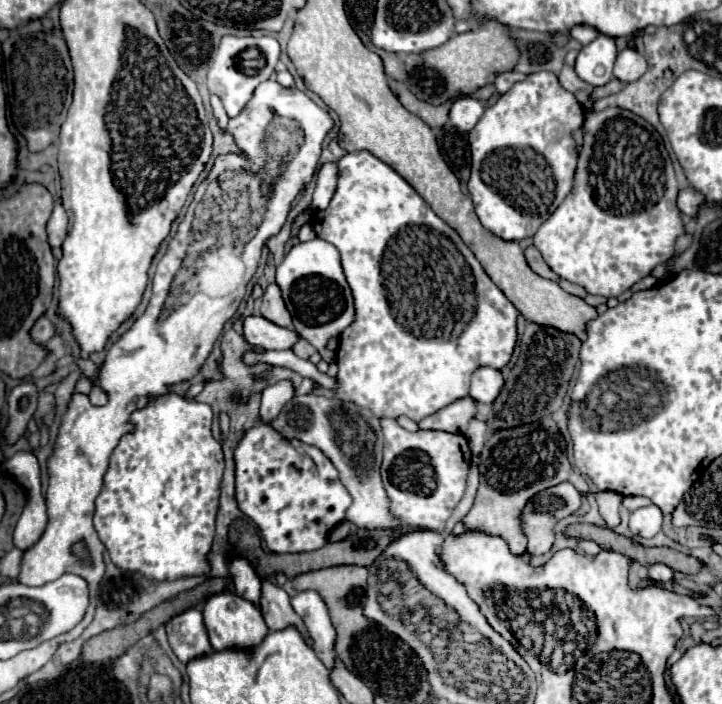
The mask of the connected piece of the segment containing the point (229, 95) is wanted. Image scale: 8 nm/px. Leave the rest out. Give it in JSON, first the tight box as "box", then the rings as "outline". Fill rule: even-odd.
{"box":[206,36,280,118],"outline":[[[224,36],[222,38],[218,52],[214,56],[214,62],[208,70],[206,84],[208,84],[208,90],[222,100],[230,118],[240,114],[240,110],[252,98],[252,90],[256,90],[256,86],[260,82],[264,82],[272,76],[274,66],[278,62],[278,56],[280,56],[280,44],[274,36],[262,36],[262,38]]]}

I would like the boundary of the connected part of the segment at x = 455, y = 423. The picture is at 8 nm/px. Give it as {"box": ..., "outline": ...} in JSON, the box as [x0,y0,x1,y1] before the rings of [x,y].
{"box":[418,396,476,434],"outline":[[[466,396],[448,404],[436,414],[430,414],[428,418],[420,420],[418,426],[420,430],[444,430],[444,432],[464,434],[474,414],[476,414],[476,402],[470,396]]]}

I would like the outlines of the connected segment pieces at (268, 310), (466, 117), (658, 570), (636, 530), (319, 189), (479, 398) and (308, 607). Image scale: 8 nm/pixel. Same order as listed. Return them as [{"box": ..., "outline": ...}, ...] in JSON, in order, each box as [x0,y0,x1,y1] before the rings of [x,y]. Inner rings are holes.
[{"box":[260,284,292,328],"outline":[[[270,284],[266,290],[264,290],[264,296],[262,296],[262,304],[260,304],[260,312],[266,320],[278,324],[278,326],[284,326],[288,328],[292,324],[292,318],[284,306],[284,300],[282,300],[282,294],[280,294],[280,288],[278,284]]]},{"box":[450,96,484,132],"outline":[[[460,96],[450,108],[450,122],[462,132],[470,132],[482,114],[484,114],[484,104],[480,100],[472,96]]]},{"box":[648,564,674,582],"outline":[[[654,564],[648,568],[648,578],[654,582],[668,582],[668,580],[672,580],[672,576],[674,576],[674,572],[664,564]]]},{"box":[630,504,662,538],"outline":[[[654,504],[630,514],[630,532],[634,536],[652,538],[660,532],[660,528],[662,528],[662,512]]]},{"box":[312,164,338,210],"outline":[[[324,164],[318,174],[316,174],[316,190],[312,196],[312,208],[314,210],[326,210],[334,190],[336,190],[336,180],[338,180],[338,170],[336,164]]]},{"box":[470,366,504,404],"outline":[[[482,366],[474,372],[472,376],[472,388],[470,388],[470,396],[476,402],[484,402],[484,404],[492,404],[496,400],[496,396],[500,394],[504,386],[504,378],[500,374],[500,370]]]},{"box":[292,590,336,670],"outline":[[[306,590],[306,592],[298,592],[292,598],[292,608],[302,618],[306,634],[312,640],[314,652],[318,654],[322,664],[328,670],[332,670],[336,662],[336,650],[334,650],[336,630],[330,622],[324,600],[314,590]]]}]

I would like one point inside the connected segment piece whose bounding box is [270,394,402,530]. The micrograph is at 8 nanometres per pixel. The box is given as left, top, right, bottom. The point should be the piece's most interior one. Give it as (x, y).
(351, 437)

